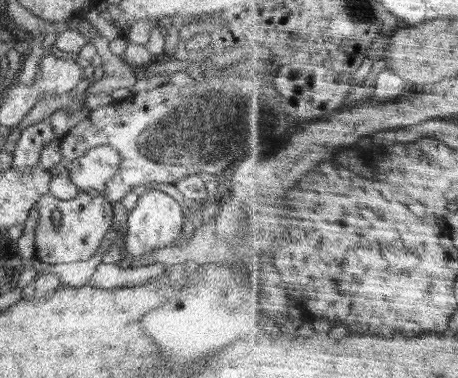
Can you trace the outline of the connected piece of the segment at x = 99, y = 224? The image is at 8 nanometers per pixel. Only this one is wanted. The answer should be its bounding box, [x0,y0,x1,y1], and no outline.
[34,193,113,263]

